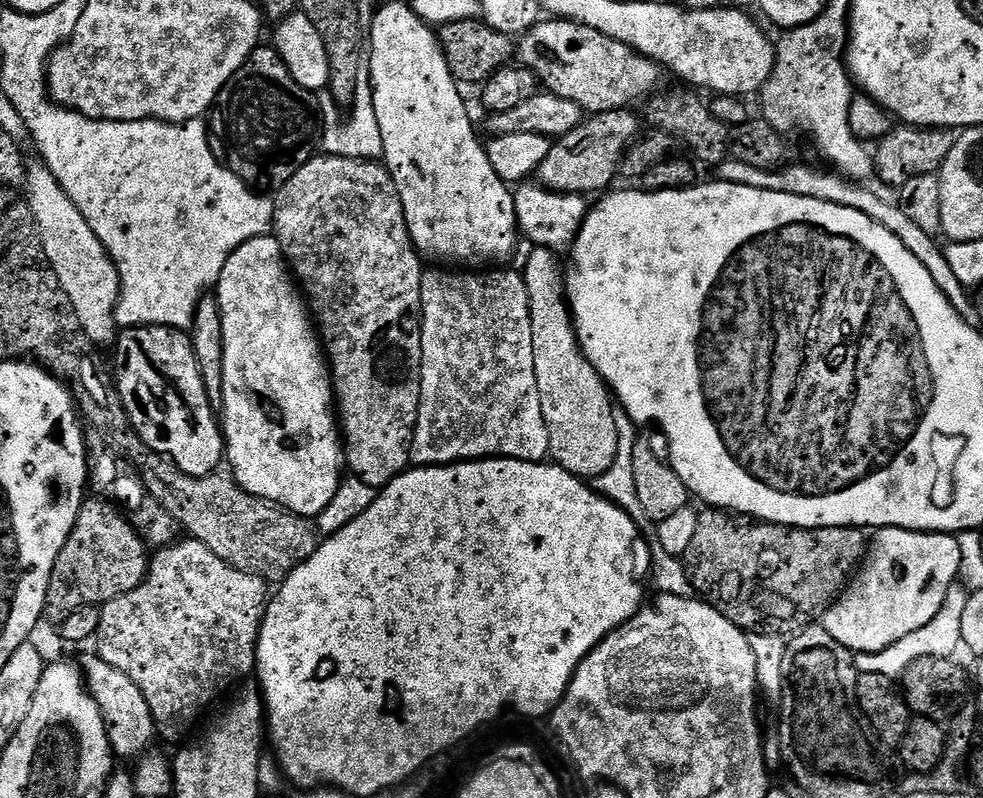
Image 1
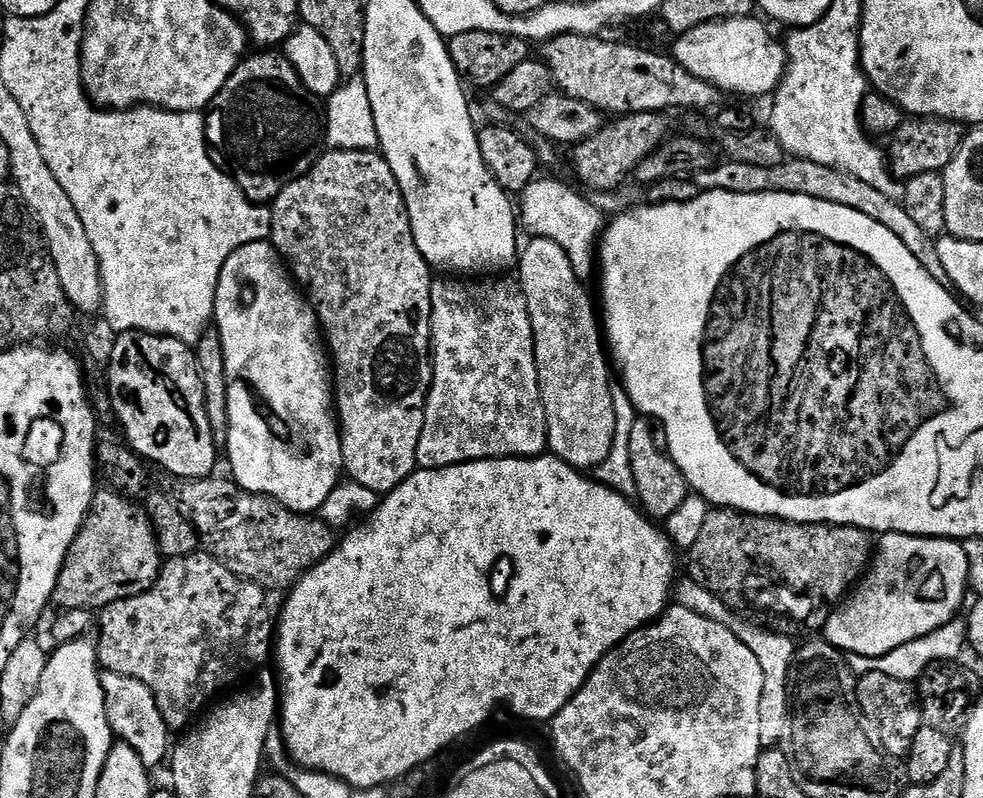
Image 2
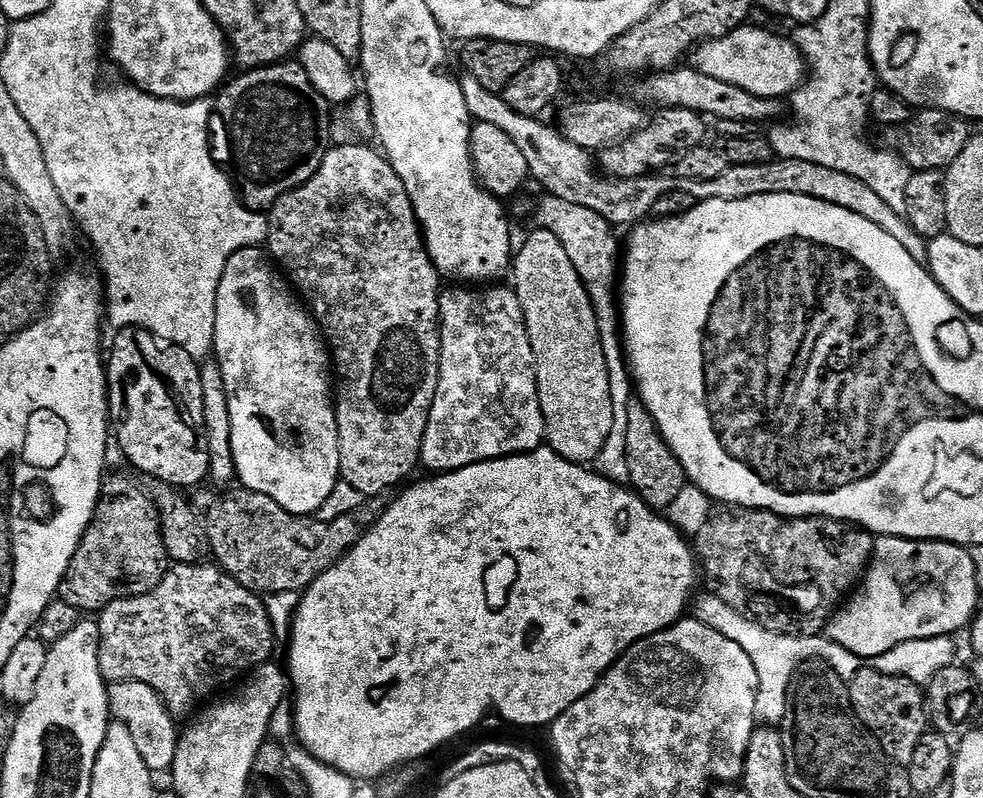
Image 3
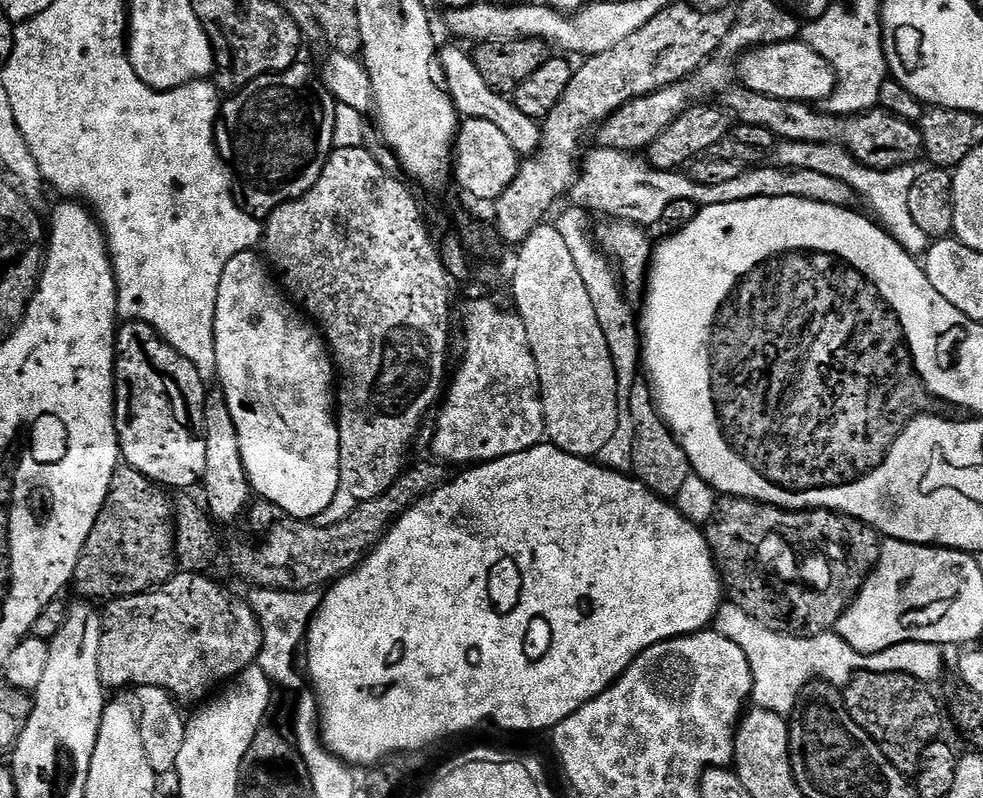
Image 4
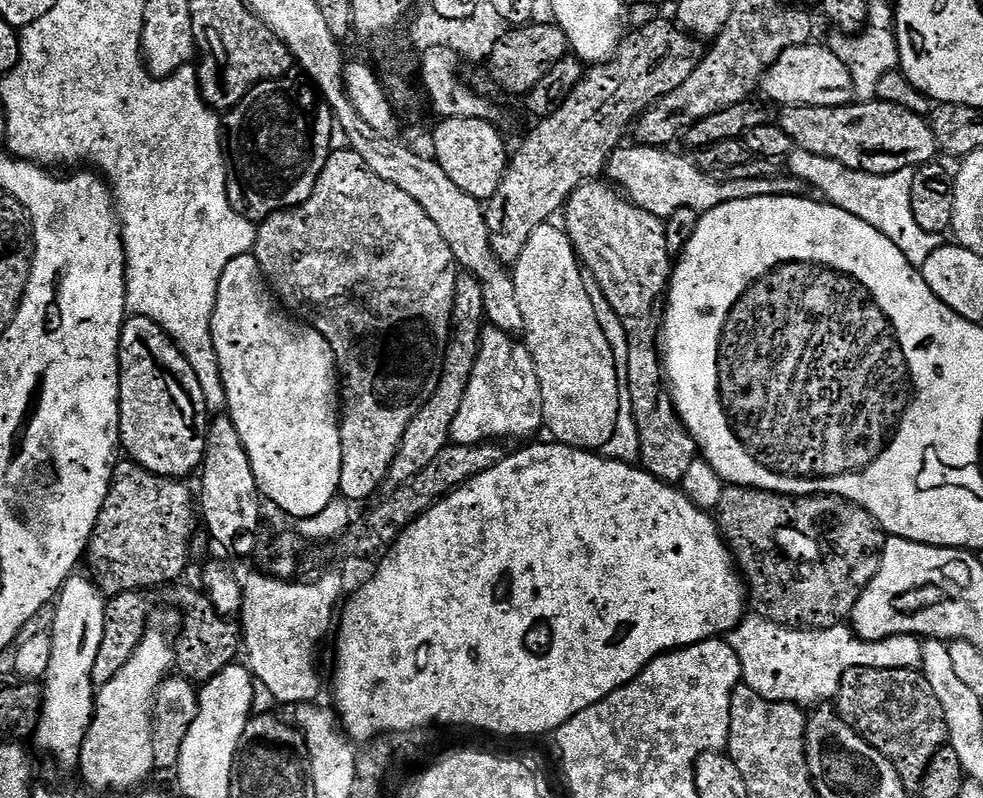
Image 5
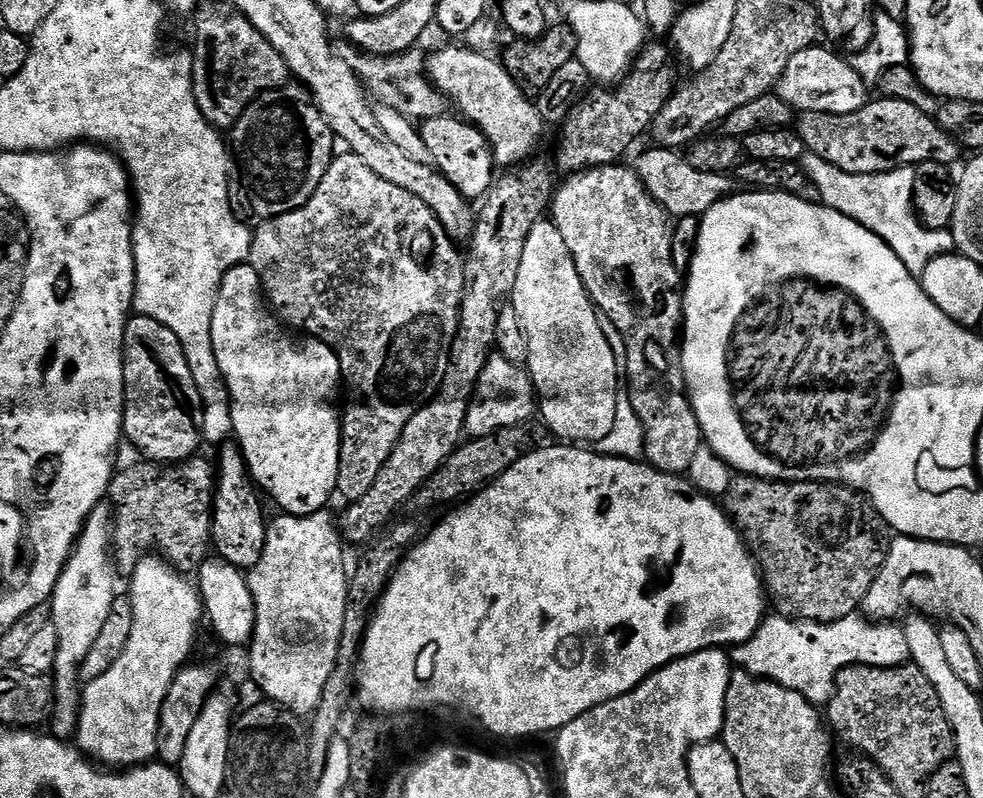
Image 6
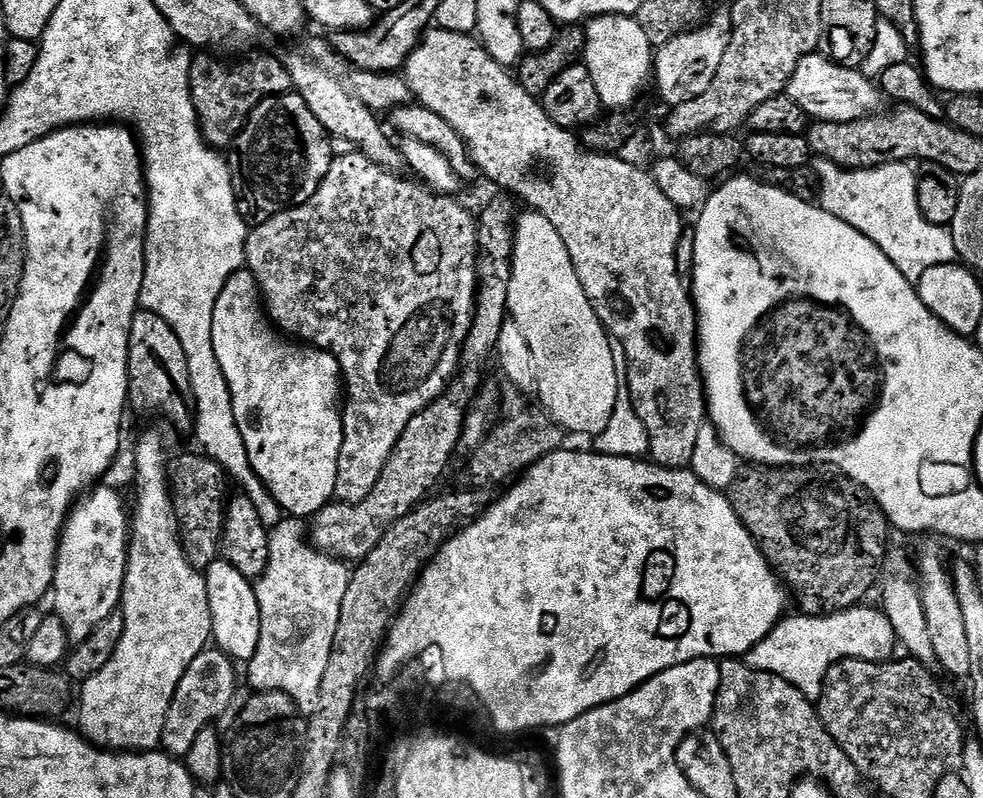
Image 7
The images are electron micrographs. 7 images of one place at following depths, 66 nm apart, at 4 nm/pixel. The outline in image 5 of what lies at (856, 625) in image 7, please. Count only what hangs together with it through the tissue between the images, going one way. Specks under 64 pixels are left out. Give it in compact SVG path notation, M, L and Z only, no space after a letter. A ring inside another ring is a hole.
M745 615L740 625L727 633L727 642L738 654L738 662L742 666L742 680L762 694L762 698L774 702L790 702L801 706L816 706L821 702L831 701L840 693L840 680L851 668L899 668L921 667L922 643L914 636L886 637L885 640L866 641L848 626L835 628L786 628L783 624L770 622L765 616Z

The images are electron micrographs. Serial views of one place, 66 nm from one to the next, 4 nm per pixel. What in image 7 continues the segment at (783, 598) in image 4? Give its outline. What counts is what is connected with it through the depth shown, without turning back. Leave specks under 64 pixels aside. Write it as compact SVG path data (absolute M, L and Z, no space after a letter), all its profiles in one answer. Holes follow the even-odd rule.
M763 466L745 467L734 478L734 482L726 490L728 501L734 506L734 514L746 526L746 530L754 538L756 545L760 547L760 553L768 559L768 564L772 571L780 577L785 589L789 593L796 595L796 600L800 603L799 611L806 616L827 616L830 612L845 612L848 608L857 607L860 600L868 591L877 587L878 581L882 575L884 560L888 556L890 543L888 543L888 532L890 525L887 518L884 517L884 511L876 505L872 498L872 493L866 491L860 484L855 484L849 476L843 476L842 473L835 470L825 470L820 466L810 468L765 468Z

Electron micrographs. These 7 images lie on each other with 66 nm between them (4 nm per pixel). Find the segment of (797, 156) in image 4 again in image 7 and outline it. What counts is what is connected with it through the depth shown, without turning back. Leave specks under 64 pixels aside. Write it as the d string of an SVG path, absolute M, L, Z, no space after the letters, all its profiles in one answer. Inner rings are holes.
M817 159L814 169L819 180L819 207L866 234L866 238L870 238L870 242L874 242L878 250L902 270L906 279L917 282L930 267L957 263L951 231L947 227L932 225L919 209L915 167L845 170L829 160Z

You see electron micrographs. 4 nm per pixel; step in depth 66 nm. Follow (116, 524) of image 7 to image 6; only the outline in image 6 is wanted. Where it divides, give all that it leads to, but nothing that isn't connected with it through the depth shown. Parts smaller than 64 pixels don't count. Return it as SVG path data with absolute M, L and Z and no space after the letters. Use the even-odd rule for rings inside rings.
M101 506L93 510L84 523L84 529L80 531L80 538L58 578L56 589L52 591L50 623L54 630L58 630L58 658L54 669L56 711L50 721L50 728L60 738L68 738L75 733L82 699L80 667L86 654L90 654L94 642L98 642L102 625L106 623L106 618L110 618L112 603L118 598L118 573L114 567L112 546L113 527L114 512L111 507Z

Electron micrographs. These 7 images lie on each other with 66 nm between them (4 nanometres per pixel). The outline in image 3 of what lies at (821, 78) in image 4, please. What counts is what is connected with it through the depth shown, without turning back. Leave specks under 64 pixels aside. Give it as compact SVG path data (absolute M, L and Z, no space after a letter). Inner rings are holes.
M741 26L717 40L706 40L691 53L691 67L697 68L702 74L710 74L710 78L719 78L721 82L730 82L730 86L742 86L742 90L750 90L750 94L758 94L762 98L787 97L796 91L806 79L806 65L803 56L792 43L791 39L775 36L764 28Z

